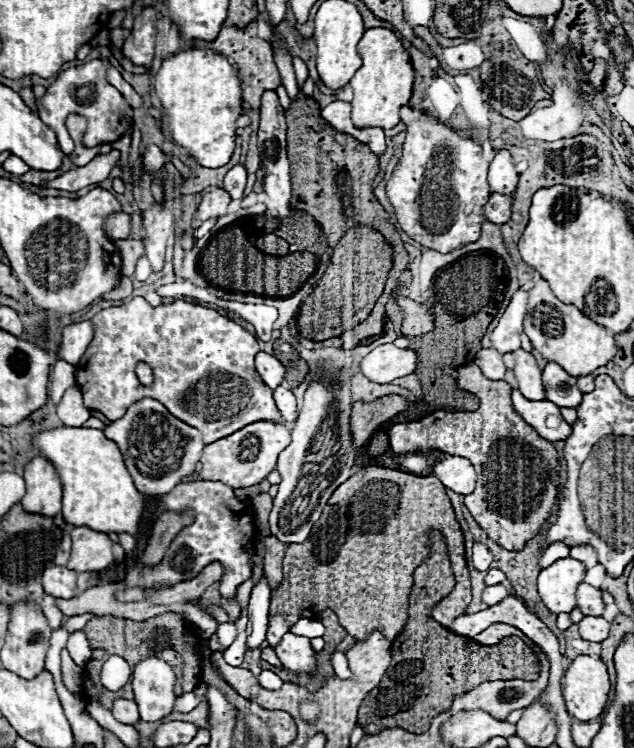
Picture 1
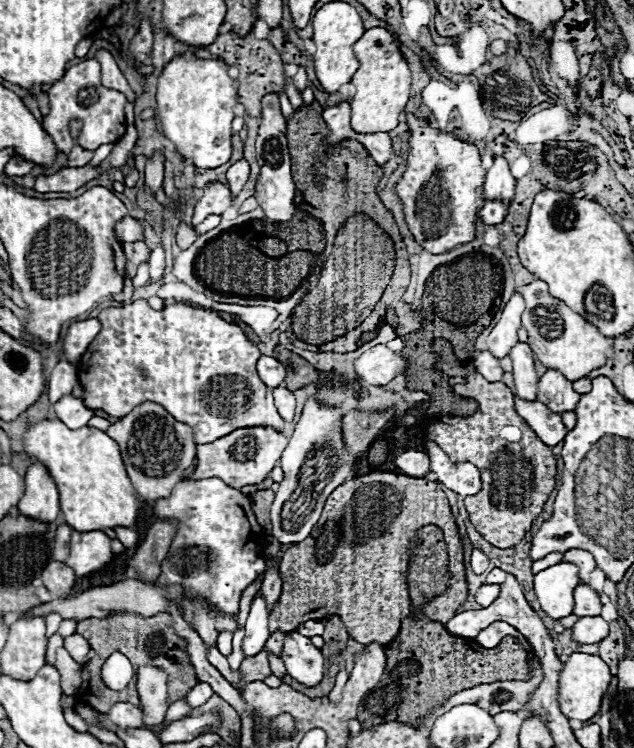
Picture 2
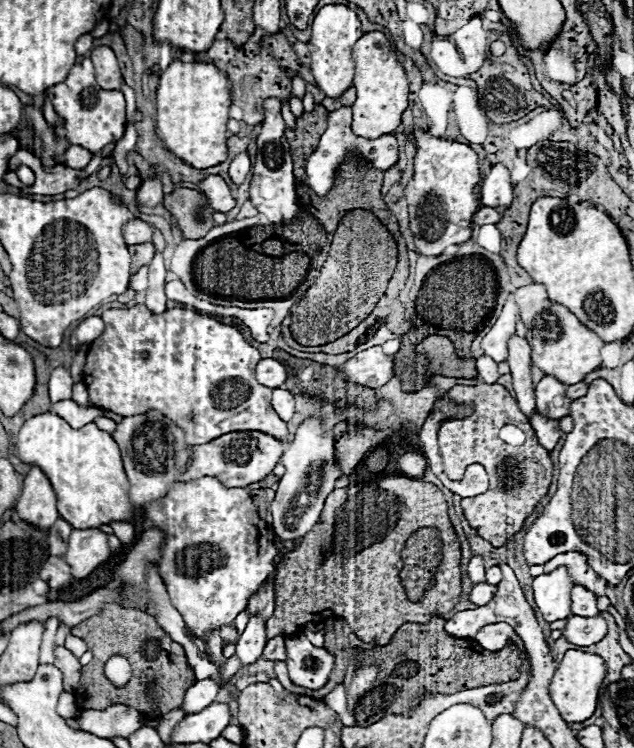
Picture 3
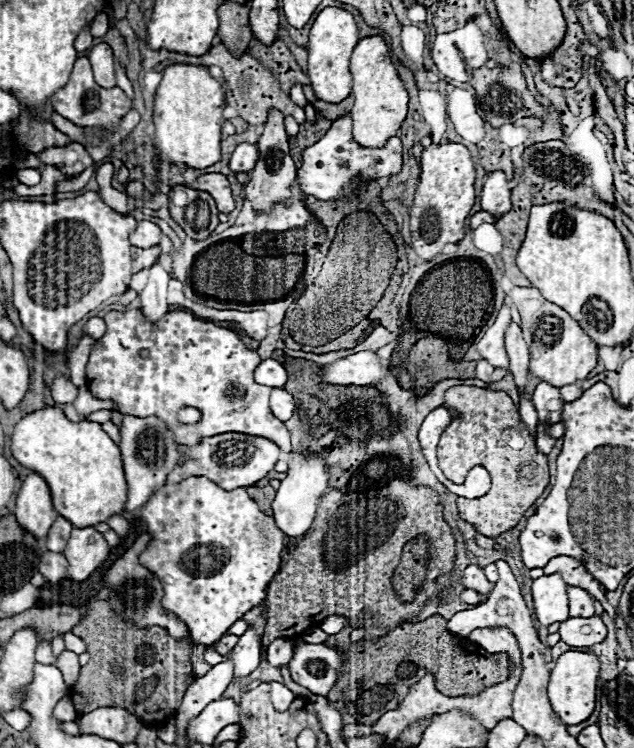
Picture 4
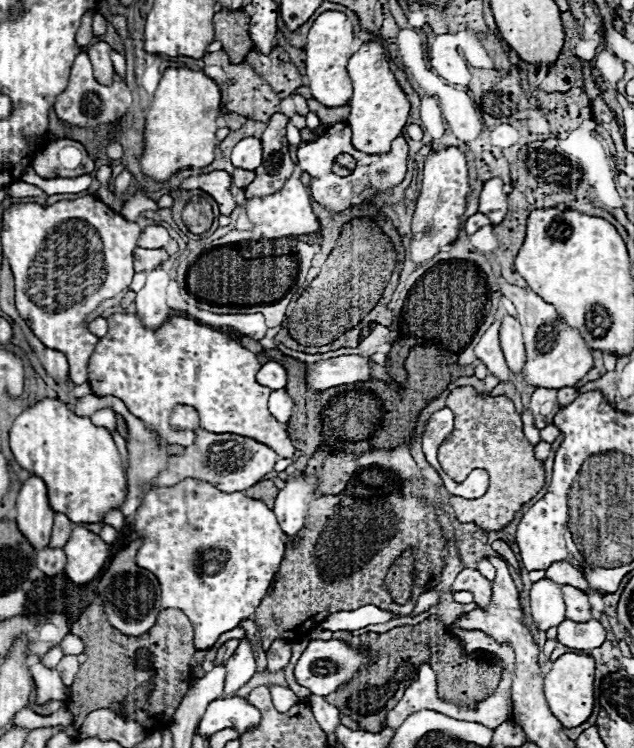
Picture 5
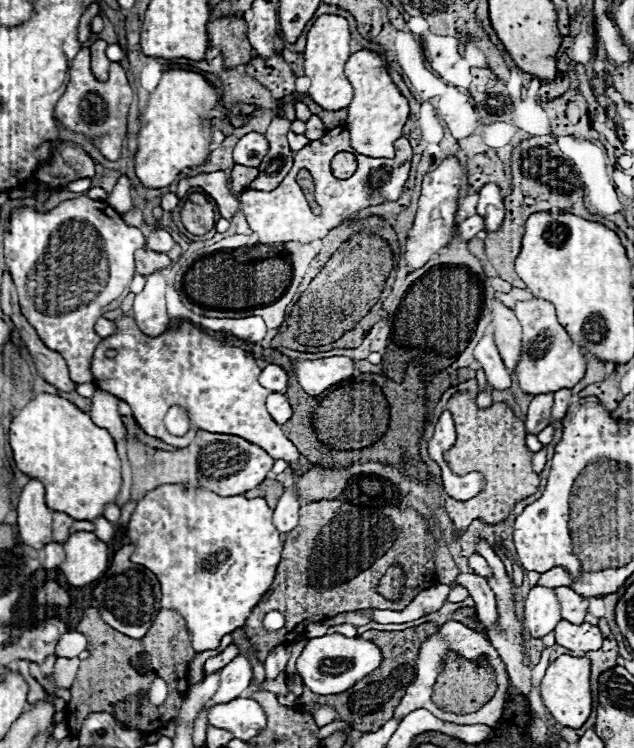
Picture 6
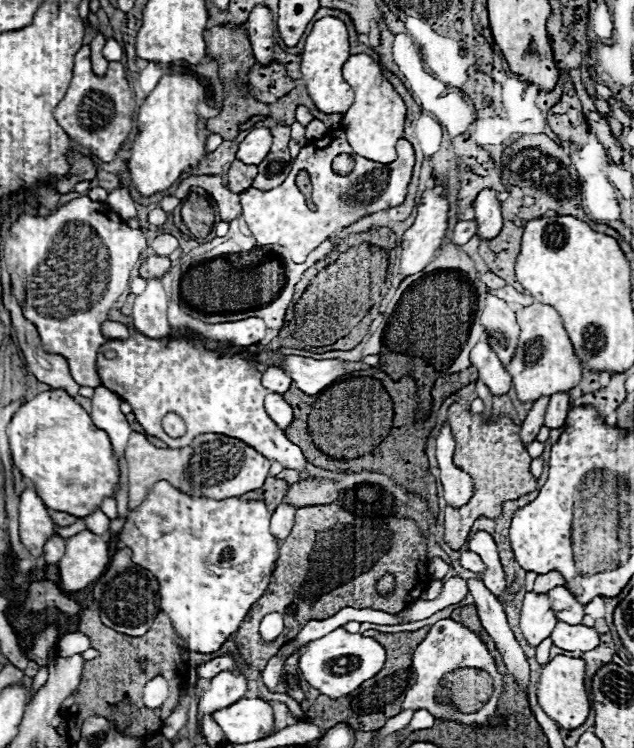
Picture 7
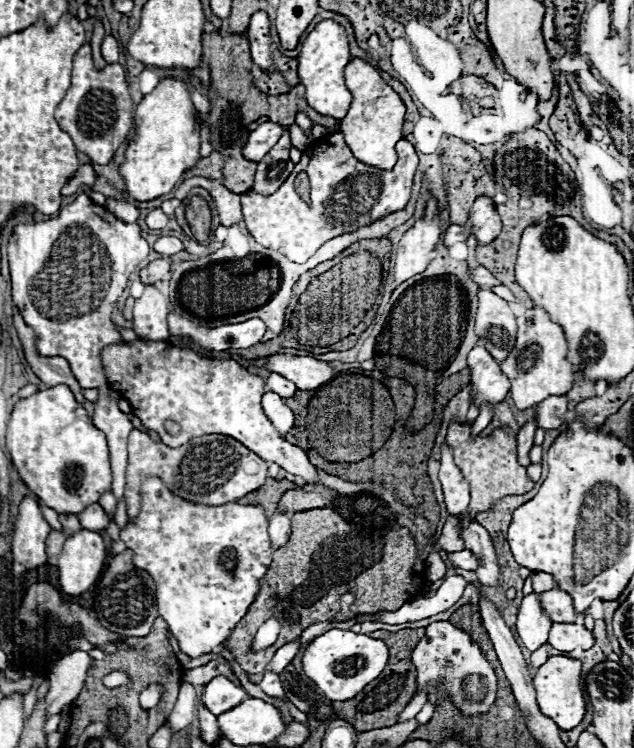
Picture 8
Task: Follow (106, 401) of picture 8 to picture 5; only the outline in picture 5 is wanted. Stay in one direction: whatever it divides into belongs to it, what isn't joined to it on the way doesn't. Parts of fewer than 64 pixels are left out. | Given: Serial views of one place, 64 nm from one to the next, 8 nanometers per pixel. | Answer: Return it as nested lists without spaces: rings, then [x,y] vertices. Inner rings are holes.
[[[102,408],[102,410],[94,412],[90,418],[92,418],[92,422],[98,424],[98,426],[104,426],[104,428],[108,428],[108,430],[116,430],[114,410],[110,410],[110,408]]]

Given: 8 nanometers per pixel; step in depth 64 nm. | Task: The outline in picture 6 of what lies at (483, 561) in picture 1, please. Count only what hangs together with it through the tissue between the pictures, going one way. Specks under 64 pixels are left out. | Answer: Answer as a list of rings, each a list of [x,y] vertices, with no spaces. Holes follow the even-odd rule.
[[[458,574],[456,578],[458,586],[464,586],[472,600],[476,602],[476,614],[484,624],[494,624],[494,620],[498,618],[496,612],[496,600],[494,600],[494,592],[488,586],[488,580],[478,576],[478,574]]]

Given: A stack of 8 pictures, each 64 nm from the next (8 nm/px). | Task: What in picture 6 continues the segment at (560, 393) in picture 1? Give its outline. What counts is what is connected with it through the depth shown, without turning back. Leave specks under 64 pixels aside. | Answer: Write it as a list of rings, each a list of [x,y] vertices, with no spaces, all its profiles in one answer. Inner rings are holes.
[[[546,392],[546,394],[538,394],[532,398],[528,414],[526,414],[526,432],[534,432],[538,434],[540,430],[544,430],[550,424],[552,418],[552,404],[554,404],[554,394]]]

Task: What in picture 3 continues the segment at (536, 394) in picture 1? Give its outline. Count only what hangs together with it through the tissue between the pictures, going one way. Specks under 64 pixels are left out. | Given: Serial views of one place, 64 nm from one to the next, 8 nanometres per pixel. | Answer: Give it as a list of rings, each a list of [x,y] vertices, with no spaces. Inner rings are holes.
[[[512,336],[508,342],[508,364],[514,376],[514,390],[520,410],[528,416],[532,414],[536,402],[534,402],[534,382],[532,382],[532,350],[530,344],[520,338]]]

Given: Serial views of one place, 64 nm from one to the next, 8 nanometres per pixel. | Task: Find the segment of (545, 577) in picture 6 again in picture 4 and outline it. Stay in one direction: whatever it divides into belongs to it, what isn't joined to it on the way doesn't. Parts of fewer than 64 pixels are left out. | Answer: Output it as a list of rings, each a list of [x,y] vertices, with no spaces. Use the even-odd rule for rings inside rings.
[[[556,556],[544,566],[544,574],[550,574],[550,572],[562,572],[562,578],[566,580],[566,584],[570,586],[578,584],[578,588],[586,588],[586,592],[590,592],[594,598],[602,598],[602,590],[598,582],[584,568],[582,560],[572,558],[572,556]]]

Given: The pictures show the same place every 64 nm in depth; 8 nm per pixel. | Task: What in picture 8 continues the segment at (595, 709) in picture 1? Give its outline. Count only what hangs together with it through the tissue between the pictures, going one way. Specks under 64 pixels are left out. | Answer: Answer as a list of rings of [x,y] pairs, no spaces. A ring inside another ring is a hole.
[[[550,656],[546,664],[542,664],[534,676],[534,688],[536,688],[536,700],[540,706],[540,712],[548,718],[552,718],[560,730],[572,730],[576,728],[586,714],[586,698],[584,690],[580,686],[580,670],[582,662],[568,658],[568,656]]]

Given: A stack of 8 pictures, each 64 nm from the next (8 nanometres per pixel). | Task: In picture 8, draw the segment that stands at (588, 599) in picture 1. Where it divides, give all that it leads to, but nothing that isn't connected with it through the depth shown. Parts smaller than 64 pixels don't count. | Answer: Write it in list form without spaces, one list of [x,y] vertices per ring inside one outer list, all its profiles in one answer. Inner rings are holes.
[[[552,588],[548,592],[542,592],[540,596],[542,596],[542,608],[546,608],[546,614],[554,622],[568,622],[568,624],[580,622],[582,614],[576,612],[574,602],[568,592],[564,592],[560,588]]]

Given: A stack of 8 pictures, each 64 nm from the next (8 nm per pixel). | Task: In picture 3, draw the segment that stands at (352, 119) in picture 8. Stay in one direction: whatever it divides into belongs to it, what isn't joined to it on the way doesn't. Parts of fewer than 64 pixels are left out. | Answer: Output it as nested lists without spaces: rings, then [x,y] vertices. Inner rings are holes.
[[[380,30],[366,32],[354,44],[352,58],[356,64],[356,74],[354,74],[356,102],[352,104],[352,110],[354,110],[352,130],[354,130],[354,134],[366,136],[366,138],[392,134],[400,126],[402,112],[408,106],[408,76],[406,76],[406,70],[402,68],[402,64],[398,62],[392,42]]]

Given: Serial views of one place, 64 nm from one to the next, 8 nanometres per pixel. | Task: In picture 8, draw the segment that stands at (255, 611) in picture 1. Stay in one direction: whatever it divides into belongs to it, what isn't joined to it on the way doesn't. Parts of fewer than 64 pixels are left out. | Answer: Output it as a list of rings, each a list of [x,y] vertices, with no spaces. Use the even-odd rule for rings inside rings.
[[[226,676],[212,678],[202,692],[202,704],[218,716],[218,712],[226,712],[226,708],[234,708],[234,704],[240,704],[246,700],[248,694],[240,684],[234,684]]]

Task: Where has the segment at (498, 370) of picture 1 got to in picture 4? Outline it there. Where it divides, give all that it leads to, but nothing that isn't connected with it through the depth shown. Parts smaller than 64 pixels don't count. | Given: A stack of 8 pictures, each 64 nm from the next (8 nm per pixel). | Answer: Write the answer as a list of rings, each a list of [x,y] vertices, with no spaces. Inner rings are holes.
[[[478,360],[478,366],[476,366],[476,378],[484,380],[486,384],[492,382],[492,372],[494,372],[494,366],[488,362],[488,360]]]

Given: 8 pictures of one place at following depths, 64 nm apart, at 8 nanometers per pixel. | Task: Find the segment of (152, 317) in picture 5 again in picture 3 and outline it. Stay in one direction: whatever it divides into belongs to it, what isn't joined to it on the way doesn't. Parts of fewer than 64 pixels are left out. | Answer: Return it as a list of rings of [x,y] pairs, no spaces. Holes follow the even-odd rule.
[[[156,252],[152,262],[150,262],[150,286],[148,286],[148,296],[146,296],[146,306],[158,314],[166,310],[166,296],[164,296],[164,260],[162,260],[162,252]]]

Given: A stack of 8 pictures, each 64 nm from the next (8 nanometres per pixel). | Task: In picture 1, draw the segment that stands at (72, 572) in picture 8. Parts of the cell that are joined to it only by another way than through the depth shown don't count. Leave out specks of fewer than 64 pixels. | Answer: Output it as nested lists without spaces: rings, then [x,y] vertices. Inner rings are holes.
[[[74,528],[72,536],[72,554],[68,568],[80,572],[100,572],[112,564],[112,540],[108,534],[94,532],[90,528]]]

